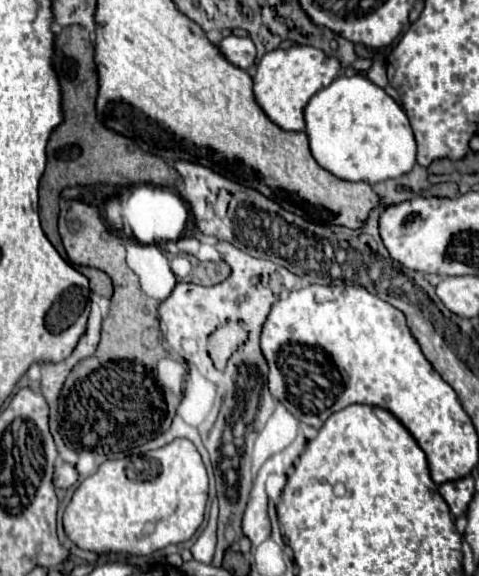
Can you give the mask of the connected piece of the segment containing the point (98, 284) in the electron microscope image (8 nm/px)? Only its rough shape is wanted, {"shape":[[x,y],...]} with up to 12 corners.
{"shape":[[75,266],[97,296],[113,294],[111,278],[95,268]]}

